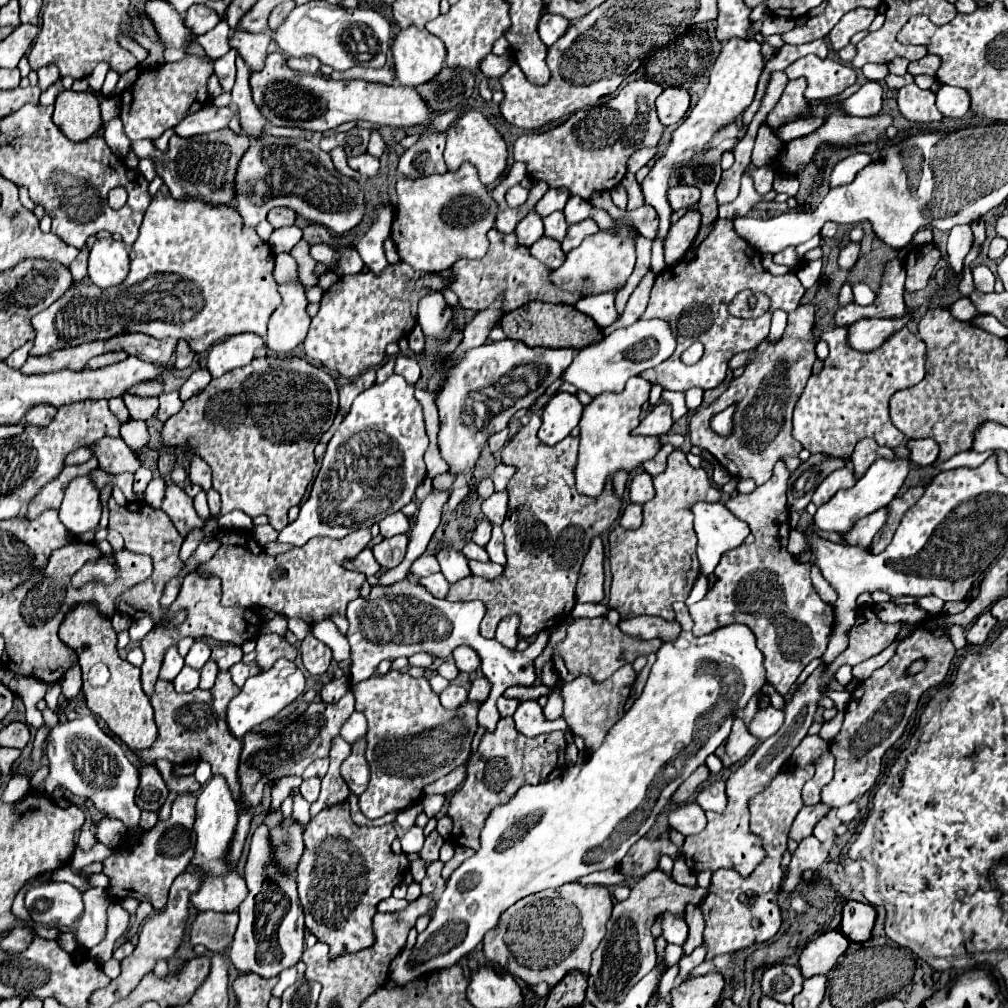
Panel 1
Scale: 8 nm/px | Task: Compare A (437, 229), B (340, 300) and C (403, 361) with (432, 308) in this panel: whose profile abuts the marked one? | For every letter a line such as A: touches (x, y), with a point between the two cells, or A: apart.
A: apart
B: touches (419, 300)
C: apart

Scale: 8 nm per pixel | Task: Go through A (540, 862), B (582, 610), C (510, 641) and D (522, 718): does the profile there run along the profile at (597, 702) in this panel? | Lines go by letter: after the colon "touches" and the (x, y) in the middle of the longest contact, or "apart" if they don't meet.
A: touches (607, 732)
B: apart
C: apart
D: touches (565, 722)

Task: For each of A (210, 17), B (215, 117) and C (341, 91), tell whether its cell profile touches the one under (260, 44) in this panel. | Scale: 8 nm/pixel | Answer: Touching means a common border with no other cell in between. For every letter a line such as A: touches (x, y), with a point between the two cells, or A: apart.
A: apart
B: apart
C: touches (264, 63)

